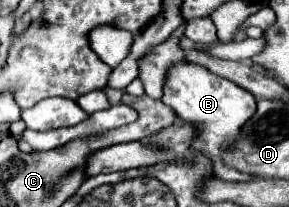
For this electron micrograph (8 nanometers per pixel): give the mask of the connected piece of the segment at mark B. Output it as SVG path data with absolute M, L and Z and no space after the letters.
M178 61L178 63L170 65L170 69L166 73L162 103L172 107L182 121L194 123L198 127L198 137L194 139L194 143L198 139L206 141L206 153L208 153L210 161L214 163L214 177L218 177L222 181L254 179L252 175L240 173L232 167L226 167L222 163L222 155L220 155L220 149L232 145L240 127L254 115L254 111L256 111L254 95L240 89L236 83L226 81L220 75L214 75L206 67L198 67L196 63L190 63L190 61Z

